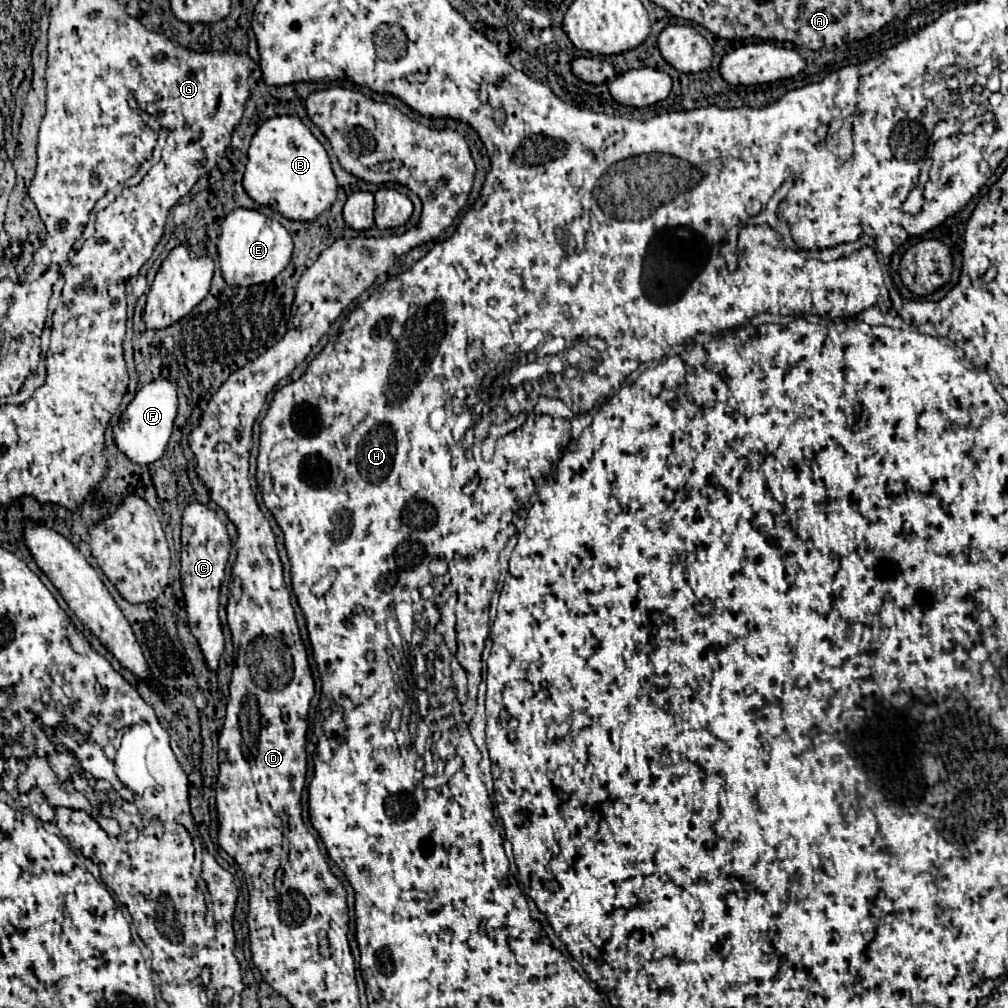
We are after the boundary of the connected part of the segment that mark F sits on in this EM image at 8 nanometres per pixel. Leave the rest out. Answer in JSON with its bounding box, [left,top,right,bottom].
[114,380,178,466]

